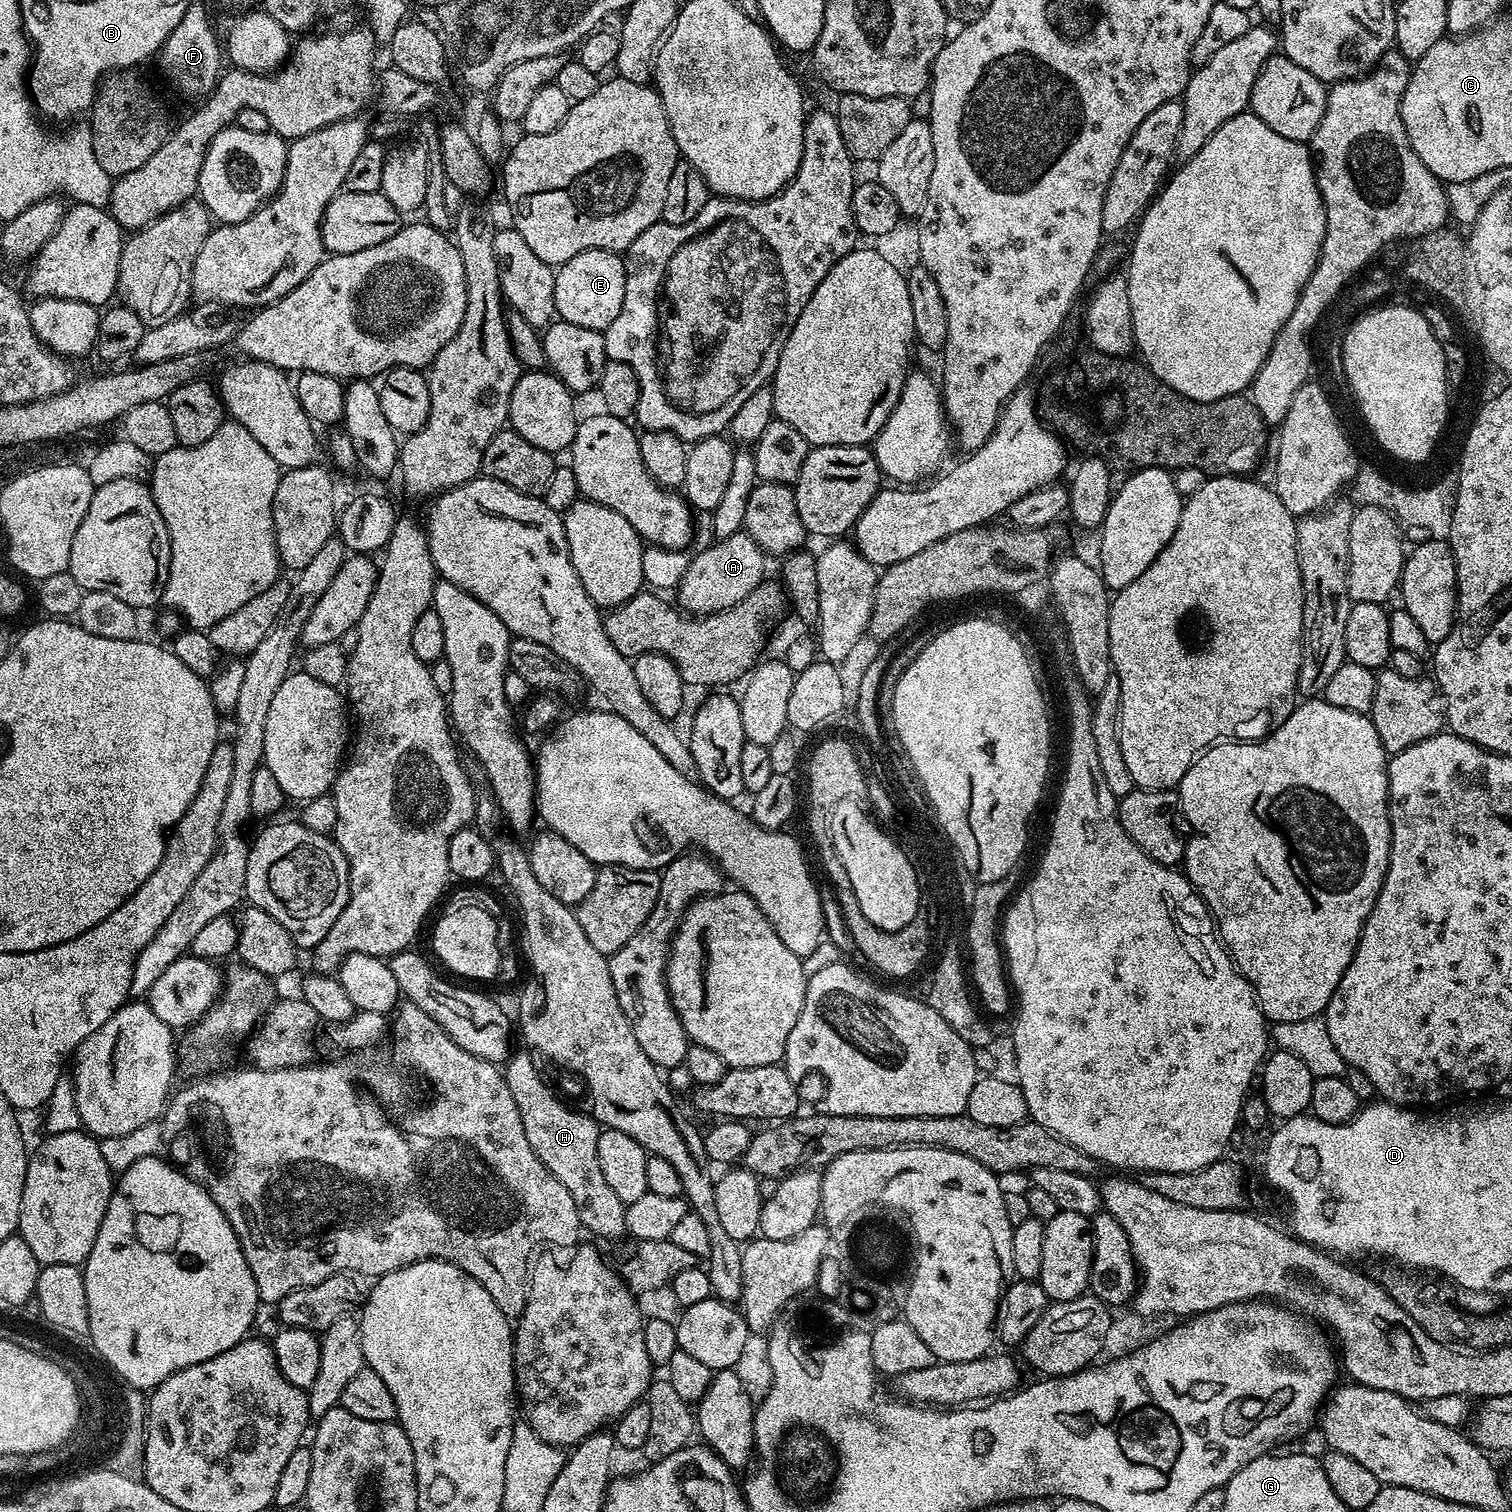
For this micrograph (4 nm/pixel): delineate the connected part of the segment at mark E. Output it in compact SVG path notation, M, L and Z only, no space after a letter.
M582 250L555 269L554 306L559 319L586 326L586 330L603 332L618 318L622 298L626 298L624 256L610 250Z

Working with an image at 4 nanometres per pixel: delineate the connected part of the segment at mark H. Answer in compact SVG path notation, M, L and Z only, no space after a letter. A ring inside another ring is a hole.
M513 1051L509 1055L502 1071L506 1086L510 1086L510 1094L518 1106L518 1114L522 1118L522 1130L526 1130L526 1142L530 1142L530 1150L538 1154L542 1166L570 1190L570 1198L574 1198L574 1210L578 1210L580 1227L585 1233L593 1232L604 1240L616 1240L625 1235L625 1205L614 1189L606 1183L602 1174L602 1166L598 1166L598 1138L602 1128L587 1111L575 1112L567 1108L552 1093L552 1088L540 1077L536 1064L527 1056L527 1051Z

